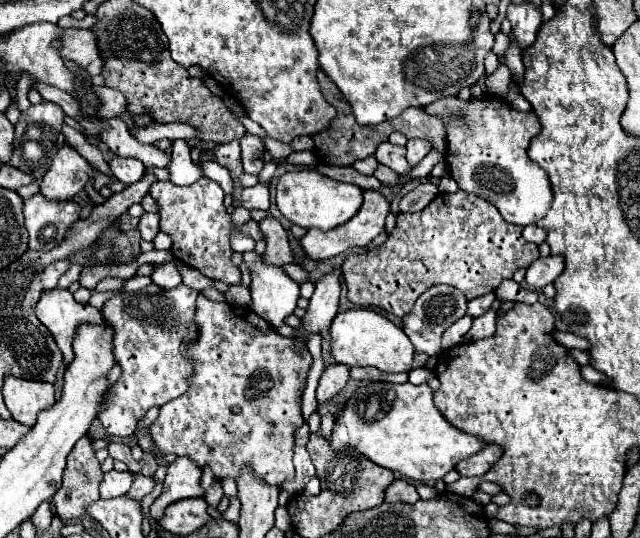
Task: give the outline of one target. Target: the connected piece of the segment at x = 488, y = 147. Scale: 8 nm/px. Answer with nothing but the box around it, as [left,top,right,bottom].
[425,96,553,226]

